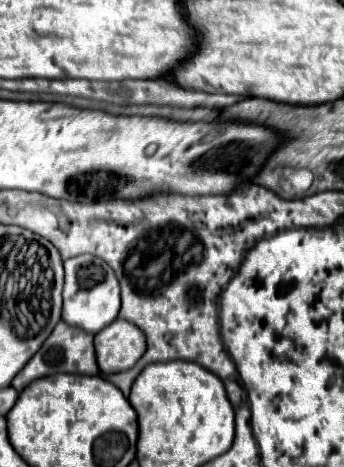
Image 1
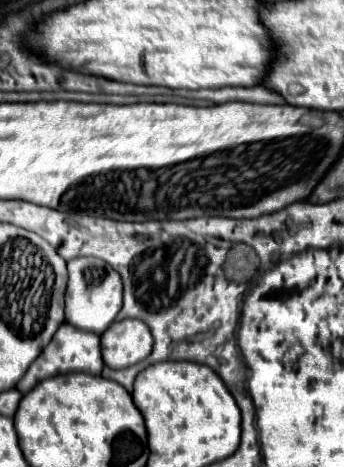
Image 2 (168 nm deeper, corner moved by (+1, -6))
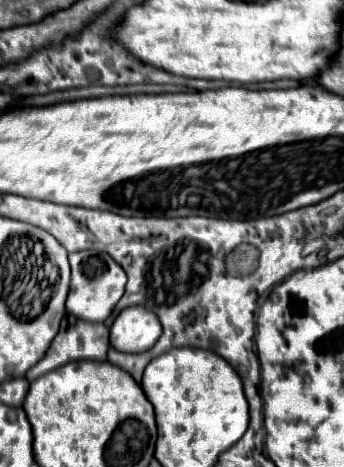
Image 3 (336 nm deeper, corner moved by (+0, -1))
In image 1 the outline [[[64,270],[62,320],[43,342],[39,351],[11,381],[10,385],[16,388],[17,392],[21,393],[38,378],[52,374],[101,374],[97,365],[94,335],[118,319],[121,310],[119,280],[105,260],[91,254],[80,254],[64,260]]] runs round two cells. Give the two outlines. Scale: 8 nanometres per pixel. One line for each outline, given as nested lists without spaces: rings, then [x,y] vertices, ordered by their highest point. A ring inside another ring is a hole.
[[[80,254],[64,260],[64,270],[65,284],[62,291],[64,322],[95,335],[113,320],[118,319],[121,310],[119,280],[105,260],[91,254]]]
[[[60,320],[51,332],[51,335],[43,342],[39,351],[33,355],[28,364],[25,364],[22,370],[11,381],[11,386],[17,389],[17,392],[23,391],[30,383],[51,376],[52,374],[88,374],[100,375],[95,353],[94,334],[85,332],[81,328],[70,326],[64,320]]]

